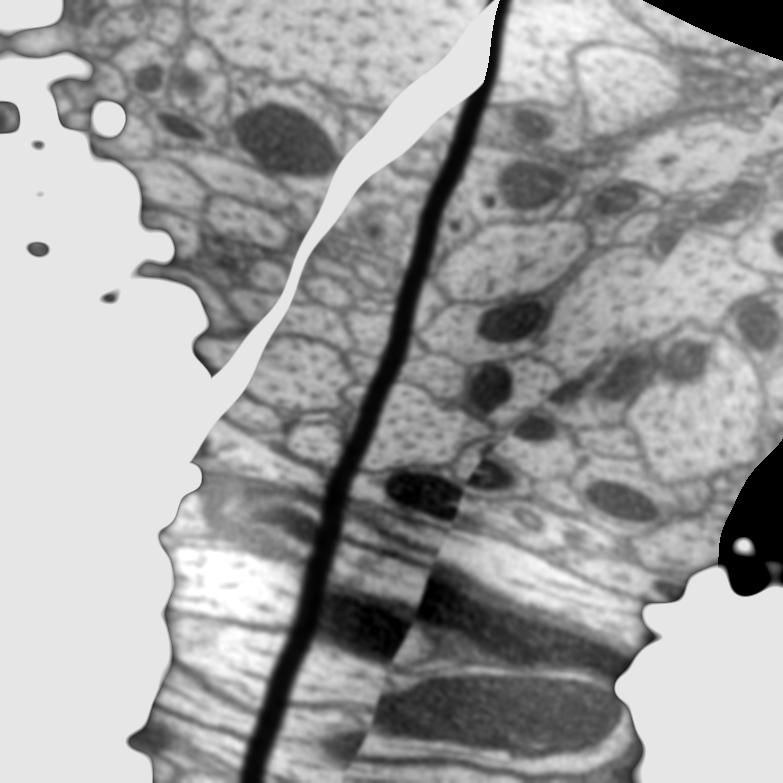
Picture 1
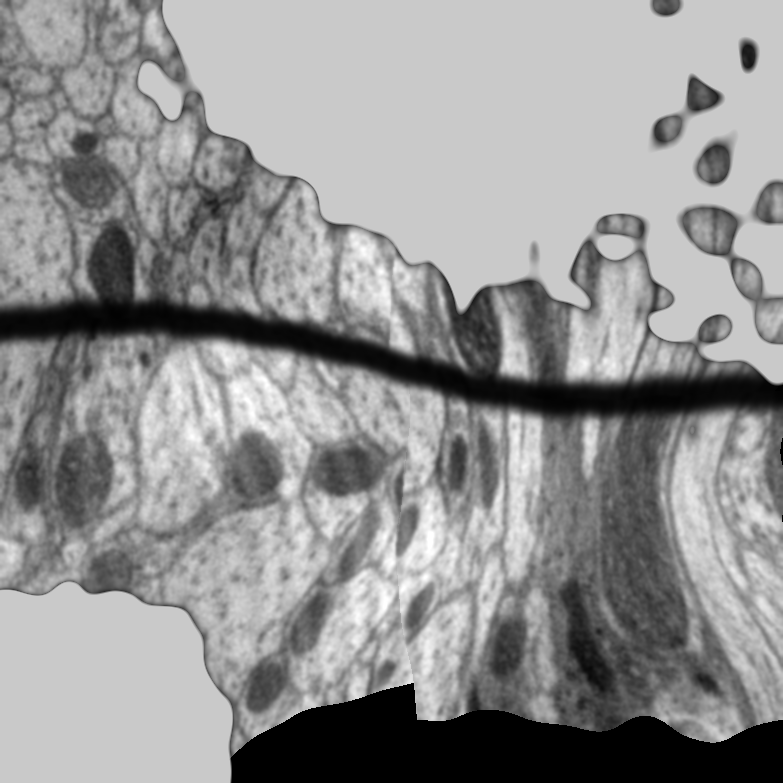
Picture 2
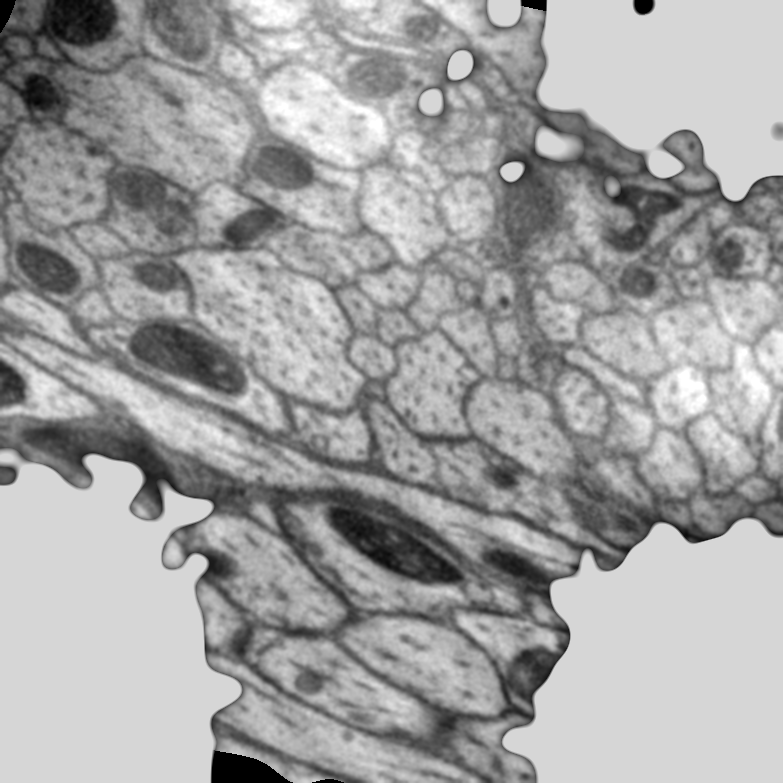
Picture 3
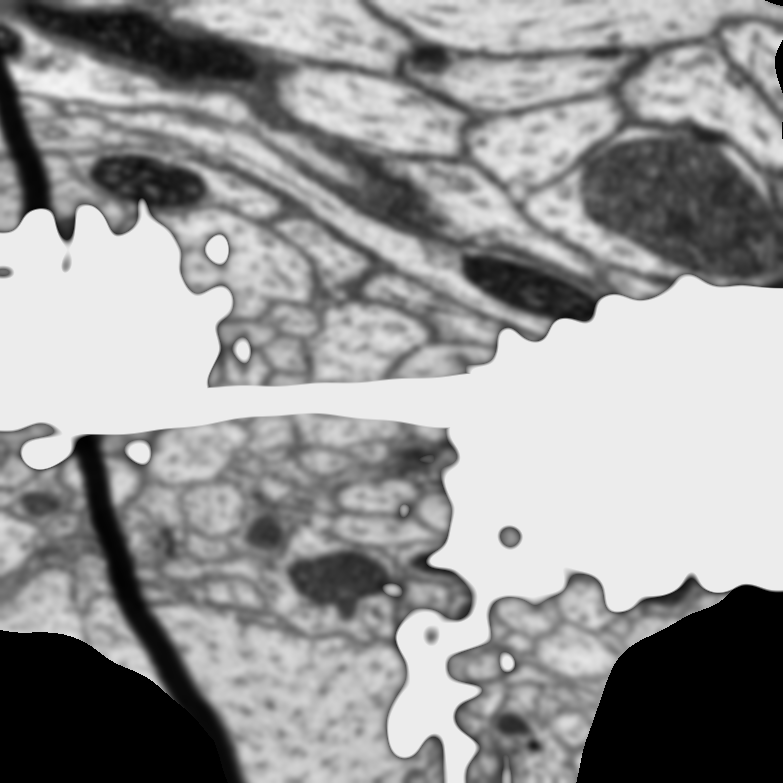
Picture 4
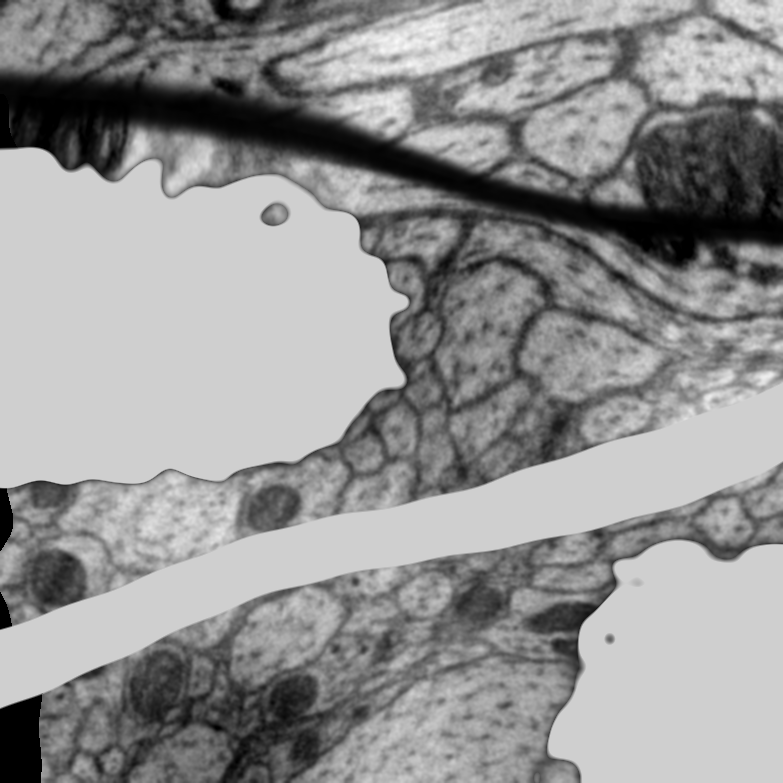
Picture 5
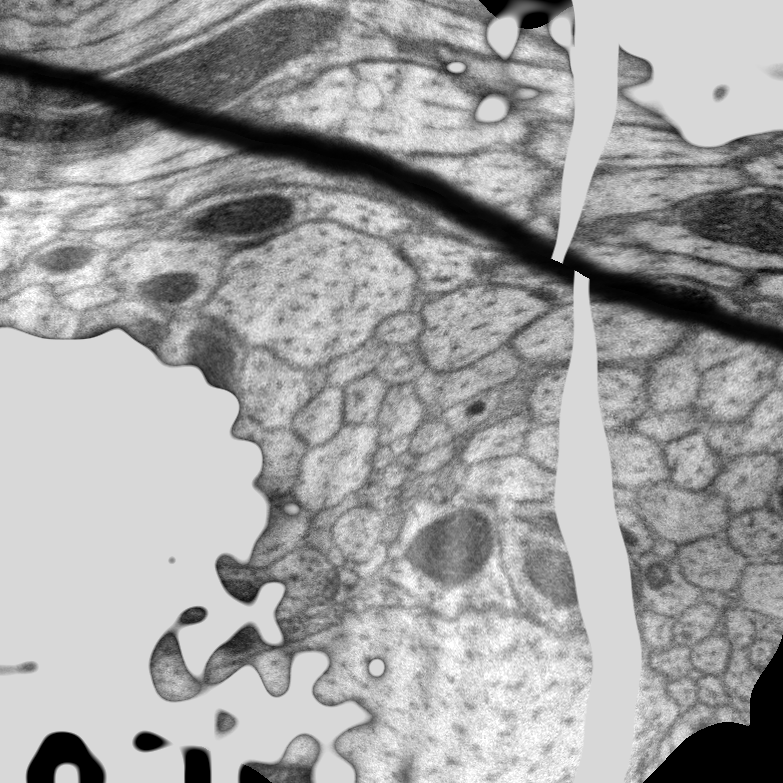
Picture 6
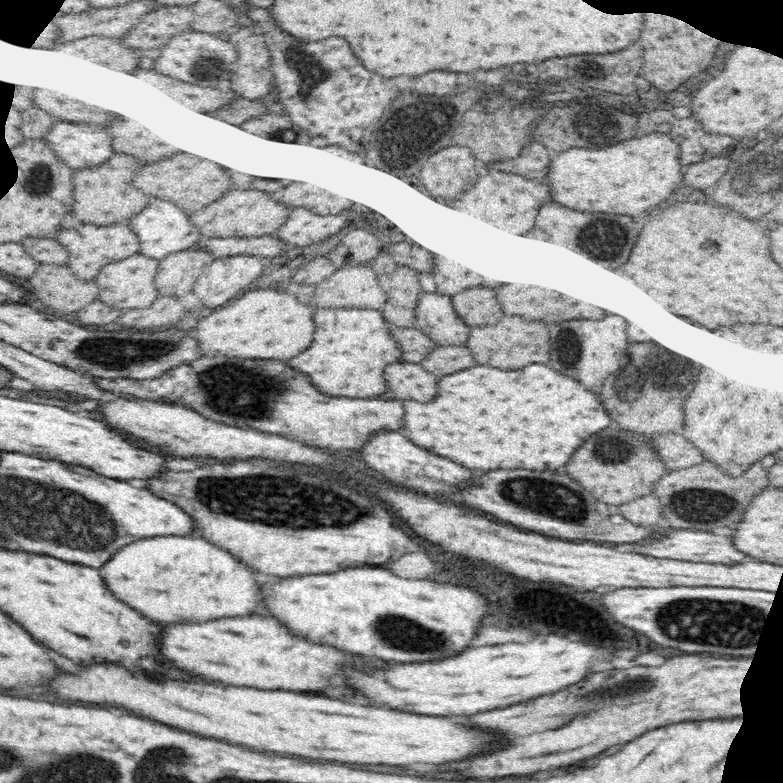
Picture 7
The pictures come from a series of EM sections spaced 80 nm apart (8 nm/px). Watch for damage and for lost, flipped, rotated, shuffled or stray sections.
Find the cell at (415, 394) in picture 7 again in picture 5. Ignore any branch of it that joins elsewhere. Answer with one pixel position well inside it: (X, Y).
(412, 340)

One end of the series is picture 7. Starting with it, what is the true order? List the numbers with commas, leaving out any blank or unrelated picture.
7, 3, 5, 4, 1, 6, 2

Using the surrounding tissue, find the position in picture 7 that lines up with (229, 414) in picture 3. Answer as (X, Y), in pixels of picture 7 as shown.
(488, 516)

